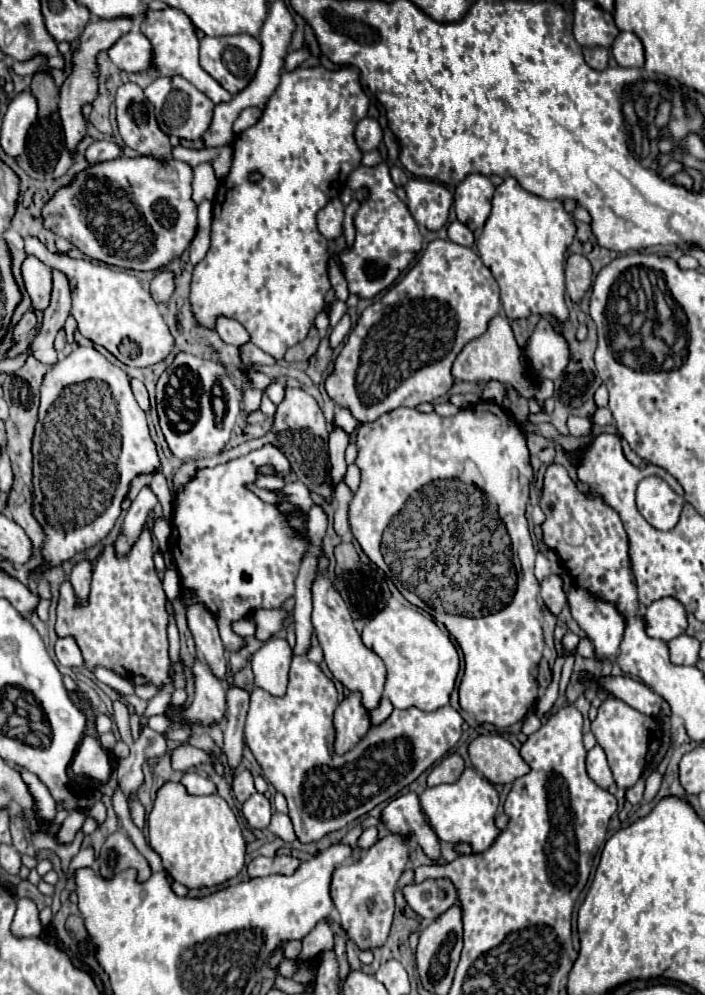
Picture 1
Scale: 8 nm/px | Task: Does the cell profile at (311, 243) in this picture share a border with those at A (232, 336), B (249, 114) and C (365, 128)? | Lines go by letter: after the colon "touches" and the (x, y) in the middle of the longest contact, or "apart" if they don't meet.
A: touches (237, 321)
B: touches (251, 125)
C: touches (354, 137)

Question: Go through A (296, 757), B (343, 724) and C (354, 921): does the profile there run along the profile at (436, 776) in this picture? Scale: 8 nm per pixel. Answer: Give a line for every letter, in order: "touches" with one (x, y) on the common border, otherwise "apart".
A: touches (442, 758)
B: apart
C: apart

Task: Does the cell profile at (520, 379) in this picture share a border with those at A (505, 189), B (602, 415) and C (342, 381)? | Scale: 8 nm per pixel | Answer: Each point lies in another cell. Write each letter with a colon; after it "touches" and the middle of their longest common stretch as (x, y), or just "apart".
A: touches (506, 315)
B: apart
C: touches (467, 343)

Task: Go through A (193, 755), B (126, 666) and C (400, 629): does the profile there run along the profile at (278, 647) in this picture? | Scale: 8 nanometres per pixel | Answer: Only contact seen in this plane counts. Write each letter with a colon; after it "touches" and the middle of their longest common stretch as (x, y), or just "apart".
A: apart
B: apart
C: apart

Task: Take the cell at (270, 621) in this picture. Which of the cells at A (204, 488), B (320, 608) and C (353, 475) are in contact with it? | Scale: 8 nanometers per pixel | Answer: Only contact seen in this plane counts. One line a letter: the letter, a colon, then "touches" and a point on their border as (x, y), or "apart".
A: touches (263, 609)
B: apart
C: apart

